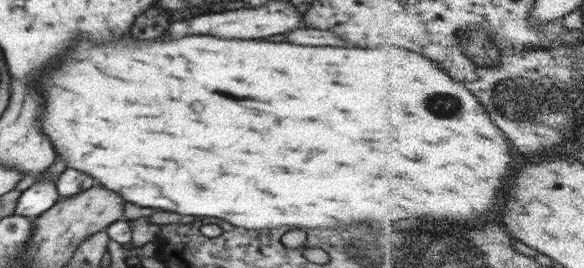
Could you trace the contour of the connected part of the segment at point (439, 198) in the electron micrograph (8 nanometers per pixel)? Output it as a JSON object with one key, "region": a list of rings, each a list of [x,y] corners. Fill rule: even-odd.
{"region":[[[122,36],[120,40],[114,40],[106,46],[92,46],[88,40],[82,40],[78,44],[78,48],[68,54],[62,60],[60,68],[54,68],[50,72],[50,76],[42,78],[42,92],[46,94],[46,108],[42,114],[42,130],[46,130],[46,136],[52,140],[56,152],[66,160],[68,168],[76,168],[82,170],[86,174],[90,174],[92,178],[96,178],[102,186],[106,186],[108,190],[118,192],[126,202],[134,202],[138,206],[148,206],[148,208],[162,208],[168,212],[178,212],[184,216],[214,216],[214,218],[222,218],[234,226],[244,226],[244,229],[258,231],[264,228],[282,228],[282,226],[292,226],[292,228],[338,228],[338,226],[348,226],[348,224],[356,224],[356,222],[364,222],[368,220],[376,220],[376,222],[386,222],[386,220],[404,220],[404,218],[422,218],[422,216],[430,216],[430,218],[438,218],[442,220],[442,216],[446,220],[466,220],[468,224],[476,224],[482,216],[494,212],[500,206],[500,198],[508,194],[510,184],[514,182],[512,178],[506,176],[514,176],[514,162],[516,156],[512,154],[512,140],[500,130],[500,126],[491,118],[489,110],[485,104],[474,94],[470,87],[462,81],[456,80],[446,68],[440,66],[433,58],[408,50],[402,47],[378,47],[378,48],[338,48],[338,46],[294,46],[294,44],[286,44],[286,42],[262,42],[262,39],[240,39],[232,38],[214,38],[214,36],[186,36],[180,38],[178,44],[176,40],[172,42],[144,42],[144,40],[134,40],[128,36]]]}

